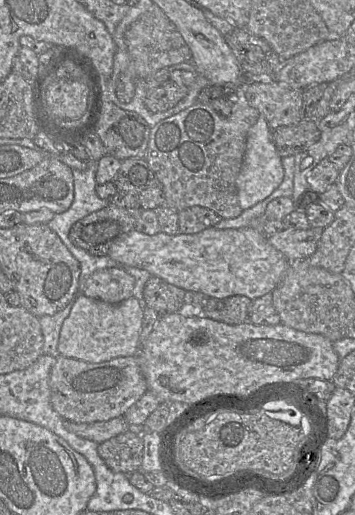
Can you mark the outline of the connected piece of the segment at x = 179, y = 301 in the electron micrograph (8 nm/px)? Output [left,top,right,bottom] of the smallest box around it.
[143,275,185,315]

